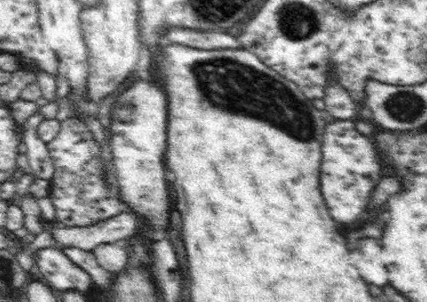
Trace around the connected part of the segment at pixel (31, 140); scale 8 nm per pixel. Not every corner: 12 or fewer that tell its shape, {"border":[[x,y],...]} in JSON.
{"border":[[40,113],[21,127],[30,171],[53,178],[54,166],[46,143],[37,134]]}

